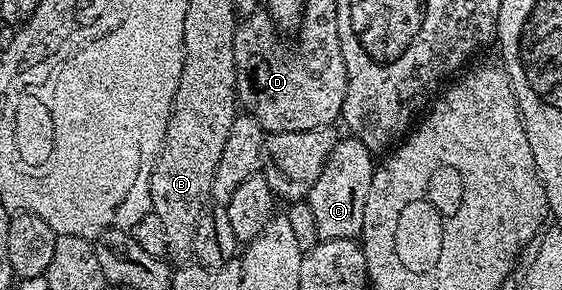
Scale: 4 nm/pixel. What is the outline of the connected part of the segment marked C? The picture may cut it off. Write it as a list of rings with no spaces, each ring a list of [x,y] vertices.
[[[337,139],[322,174],[318,174],[318,182],[314,182],[314,186],[306,197],[310,210],[314,210],[314,223],[318,226],[318,234],[321,240],[356,240],[364,230],[366,194],[370,194],[370,182],[374,171],[374,154],[361,140],[347,139]]]

